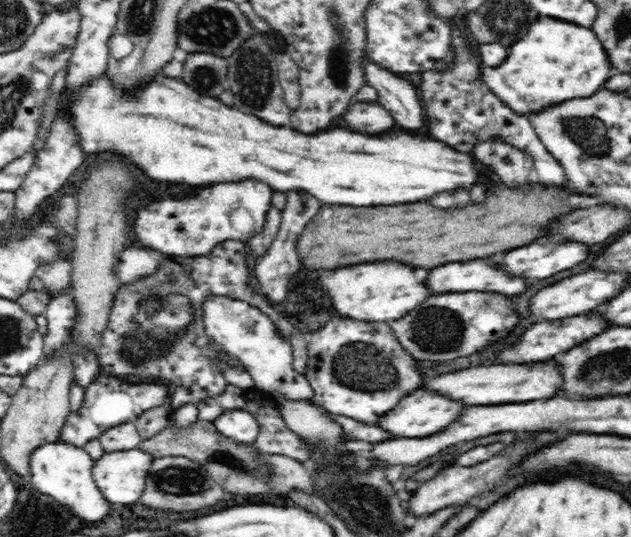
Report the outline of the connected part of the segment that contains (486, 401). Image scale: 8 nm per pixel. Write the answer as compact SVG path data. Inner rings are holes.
M535 361L531 365L491 365L465 369L459 373L449 373L437 377L429 385L433 389L445 393L447 397L461 399L467 405L499 405L499 403L523 403L523 401L539 401L553 399L555 389L559 389L559 369L547 361Z

